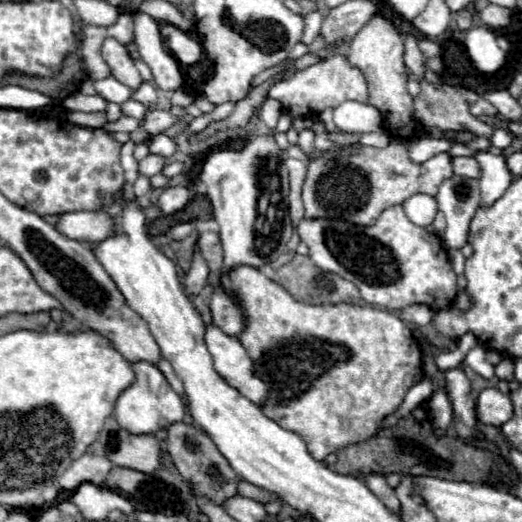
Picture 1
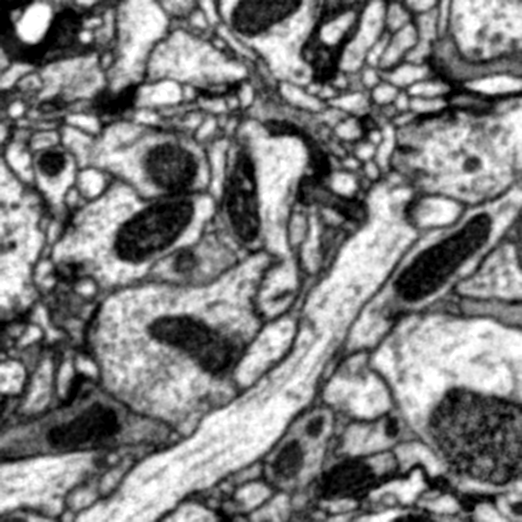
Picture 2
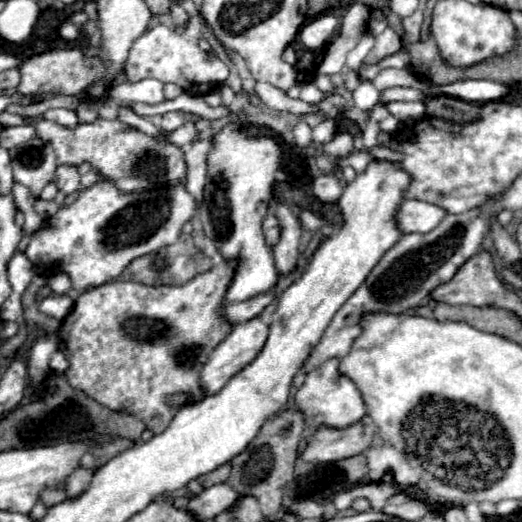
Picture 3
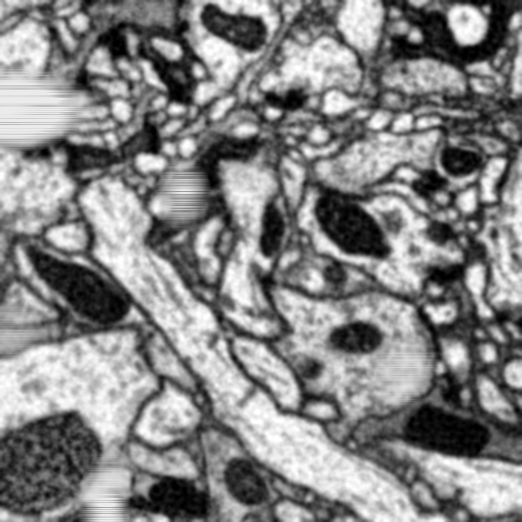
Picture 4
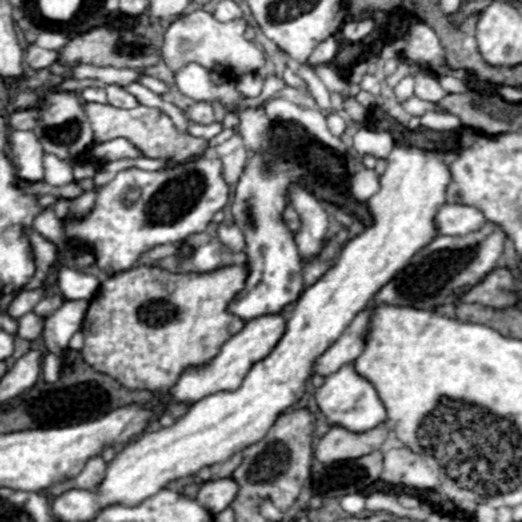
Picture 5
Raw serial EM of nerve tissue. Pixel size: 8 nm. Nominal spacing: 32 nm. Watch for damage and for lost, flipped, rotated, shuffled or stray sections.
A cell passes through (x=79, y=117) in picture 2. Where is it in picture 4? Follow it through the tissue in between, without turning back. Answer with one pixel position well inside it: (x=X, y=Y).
(x=428, y=122)

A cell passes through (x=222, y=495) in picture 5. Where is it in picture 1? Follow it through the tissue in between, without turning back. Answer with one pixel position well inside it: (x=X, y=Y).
(x=249, y=514)

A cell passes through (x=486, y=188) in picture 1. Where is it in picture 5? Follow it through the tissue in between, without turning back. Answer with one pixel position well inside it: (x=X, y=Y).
(x=23, y=147)

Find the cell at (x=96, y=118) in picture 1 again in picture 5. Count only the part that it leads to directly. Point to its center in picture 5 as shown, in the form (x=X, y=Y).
(x=415, y=107)

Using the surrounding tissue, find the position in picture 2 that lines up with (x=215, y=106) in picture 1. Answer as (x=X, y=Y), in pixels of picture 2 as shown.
(x=301, y=88)

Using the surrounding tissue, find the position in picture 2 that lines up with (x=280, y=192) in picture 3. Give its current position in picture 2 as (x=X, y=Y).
(x=302, y=190)

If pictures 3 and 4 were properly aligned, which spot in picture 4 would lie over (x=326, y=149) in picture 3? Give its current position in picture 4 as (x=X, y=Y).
(x=163, y=167)

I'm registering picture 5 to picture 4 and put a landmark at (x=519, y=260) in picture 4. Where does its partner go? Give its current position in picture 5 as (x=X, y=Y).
(x=2, y=233)

